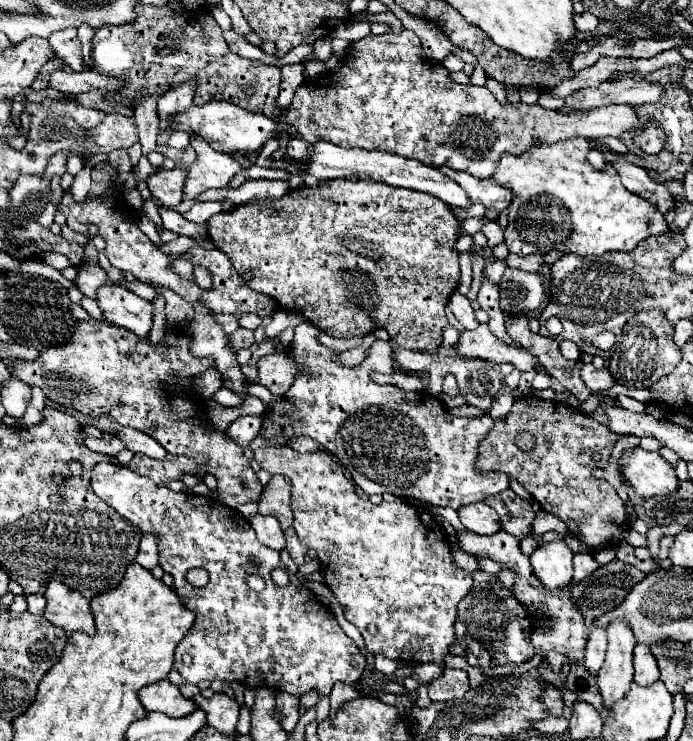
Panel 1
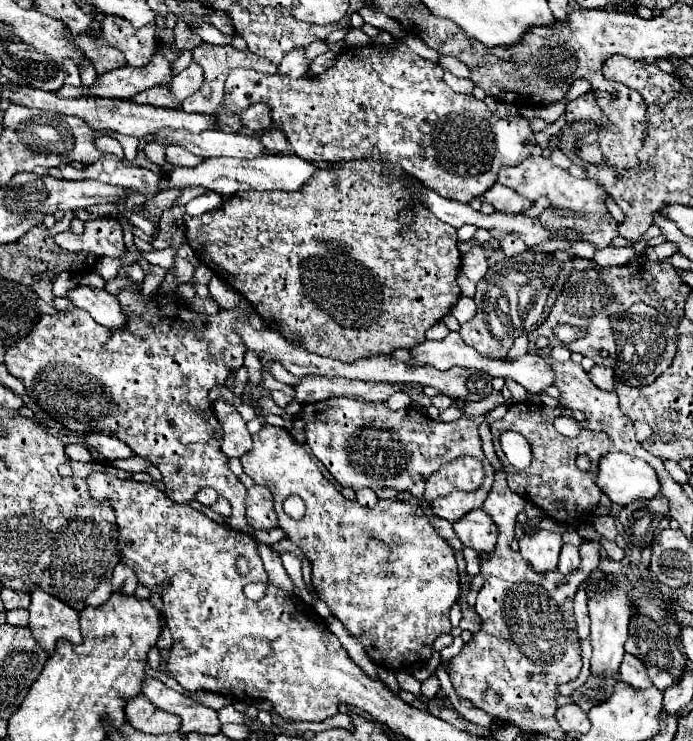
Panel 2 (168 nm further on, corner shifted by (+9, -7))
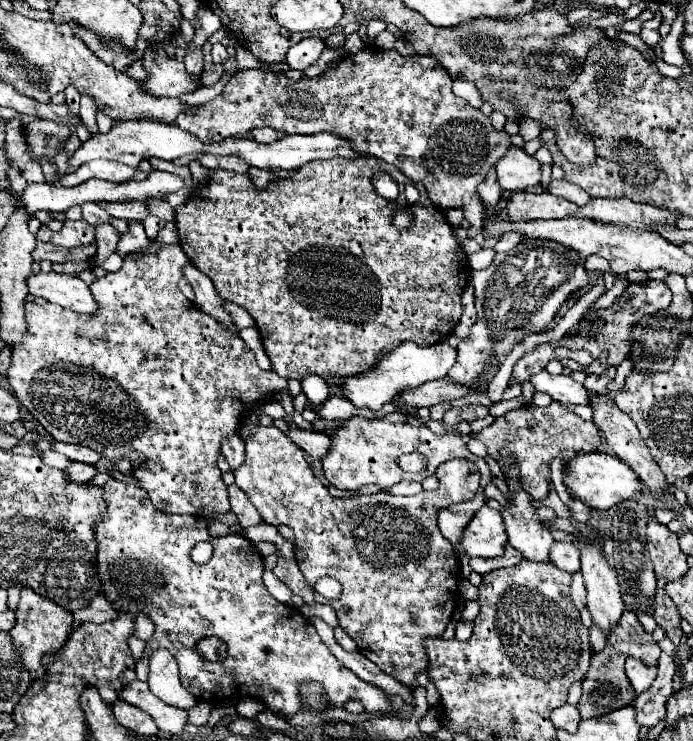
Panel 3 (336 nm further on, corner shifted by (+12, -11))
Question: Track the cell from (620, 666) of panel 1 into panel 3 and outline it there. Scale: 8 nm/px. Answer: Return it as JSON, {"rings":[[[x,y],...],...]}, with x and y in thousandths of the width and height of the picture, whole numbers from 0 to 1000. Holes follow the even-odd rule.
{"rings":[[[848,729],[840,737],[840,767],[846,796],[848,796],[848,823],[854,826],[854,839],[866,845],[874,856],[889,845],[900,826],[900,812],[895,807],[892,780],[877,756],[869,748],[863,729]]]}

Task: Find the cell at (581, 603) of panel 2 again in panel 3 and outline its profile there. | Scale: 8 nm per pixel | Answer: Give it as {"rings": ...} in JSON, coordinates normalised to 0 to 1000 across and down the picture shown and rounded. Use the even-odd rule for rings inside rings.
{"rings":[[[834,772],[825,775],[825,791],[823,791],[823,796],[825,796],[828,815],[834,818],[834,823],[840,823],[846,818],[846,794],[843,794],[843,780]]]}

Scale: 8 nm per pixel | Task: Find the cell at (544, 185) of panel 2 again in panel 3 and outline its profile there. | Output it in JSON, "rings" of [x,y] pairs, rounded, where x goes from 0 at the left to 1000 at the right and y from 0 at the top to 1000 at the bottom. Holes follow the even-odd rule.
{"rings":[[[739,197],[716,221],[719,248],[724,256],[756,256],[779,248],[779,219],[762,211],[753,200]]]}

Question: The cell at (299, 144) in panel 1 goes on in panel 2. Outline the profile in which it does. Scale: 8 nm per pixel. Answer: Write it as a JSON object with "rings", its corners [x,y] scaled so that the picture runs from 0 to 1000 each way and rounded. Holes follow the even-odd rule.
{"rings":[[[388,175],[388,178],[382,178],[380,186],[377,186],[377,192],[380,192],[382,200],[388,200],[388,202],[394,202],[394,205],[400,205],[400,208],[414,208],[414,205],[417,205],[417,192],[414,192],[414,186],[408,184],[408,178],[403,178],[403,175]]]}

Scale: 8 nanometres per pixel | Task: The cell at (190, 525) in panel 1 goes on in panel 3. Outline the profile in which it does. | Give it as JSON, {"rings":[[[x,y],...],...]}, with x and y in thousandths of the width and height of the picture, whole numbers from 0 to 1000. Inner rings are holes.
{"rings":[[[156,648],[147,656],[153,691],[144,707],[136,707],[139,718],[139,761],[144,775],[144,794],[153,810],[162,815],[165,823],[182,829],[205,826],[222,839],[222,856],[211,866],[205,888],[196,893],[196,912],[199,918],[214,918],[214,888],[222,877],[240,874],[257,893],[260,901],[260,920],[263,926],[283,939],[286,945],[297,947],[326,947],[326,945],[349,945],[349,942],[369,942],[384,950],[392,961],[404,964],[424,964],[433,958],[430,942],[430,923],[442,918],[462,920],[482,947],[482,953],[494,955],[505,942],[519,945],[531,961],[557,961],[563,955],[560,939],[531,923],[522,920],[508,904],[494,899],[473,872],[462,864],[456,848],[442,831],[421,818],[404,815],[395,810],[378,788],[378,750],[372,748],[367,731],[346,721],[306,726],[300,721],[300,702],[291,696],[260,696],[260,694],[237,694],[222,686],[214,667],[205,659],[182,653],[176,648]],[[300,729],[309,734],[309,750],[297,761],[280,761],[274,753],[274,742],[283,731]],[[297,858],[315,858],[329,872],[329,888],[320,893],[300,893],[283,880],[283,866]]]}

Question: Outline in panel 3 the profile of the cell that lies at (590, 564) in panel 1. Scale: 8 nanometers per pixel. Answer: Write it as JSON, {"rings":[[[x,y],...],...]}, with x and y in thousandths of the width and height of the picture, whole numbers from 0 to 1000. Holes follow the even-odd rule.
{"rings":[[[799,731],[794,745],[794,758],[817,772],[837,769],[837,740],[828,731]]]}

